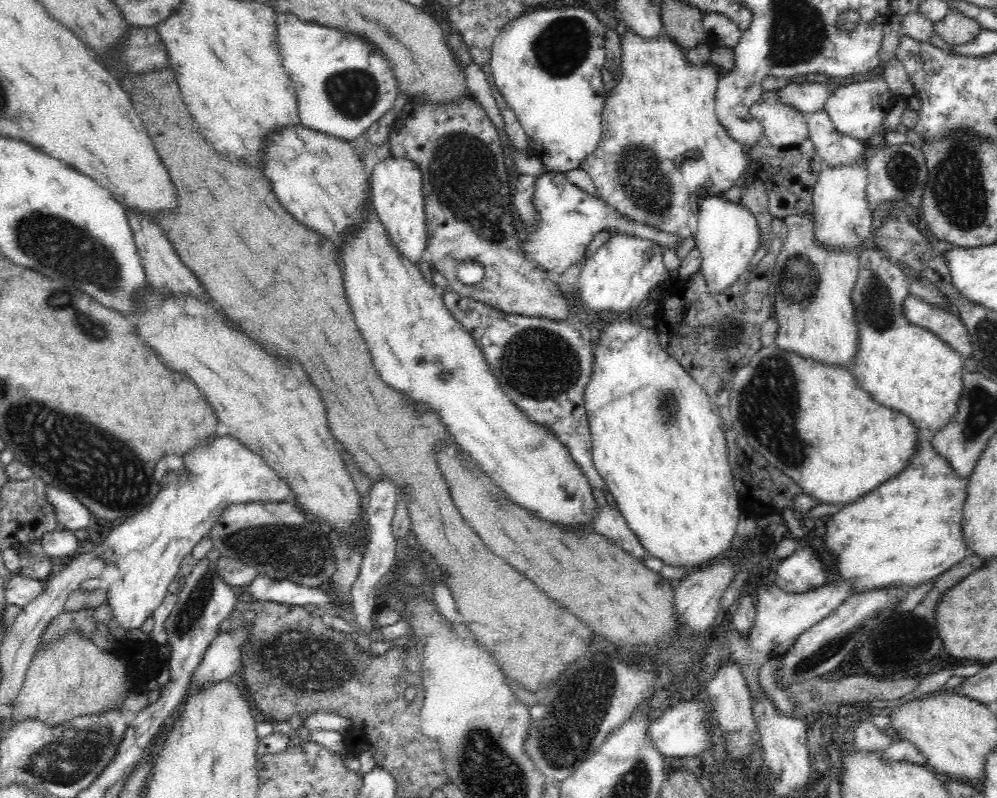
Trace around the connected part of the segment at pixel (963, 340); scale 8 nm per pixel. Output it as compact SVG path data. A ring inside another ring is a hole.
M909 294L904 300L903 313L912 324L929 329L964 358L971 356L970 337L958 314L930 306L925 300Z

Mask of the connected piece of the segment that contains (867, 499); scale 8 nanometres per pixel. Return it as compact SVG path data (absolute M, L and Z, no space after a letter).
M917 439L914 456L906 464L905 470L824 519L824 550L834 556L838 576L852 585L852 593L858 595L892 589L893 586L930 583L958 562L962 562L968 554L961 527L968 481L968 478L955 475L947 460L932 448L931 441Z

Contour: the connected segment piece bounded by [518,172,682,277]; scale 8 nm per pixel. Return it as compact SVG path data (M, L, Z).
M543 173L537 177L534 183L534 194L532 197L534 208L537 212L537 219L533 226L534 234L527 230L527 226L520 226L522 251L538 267L545 270L552 277L562 274L571 268L572 264L580 262L582 258L590 258L593 254L588 252L588 246L593 238L607 228L611 232L625 233L629 236L650 240L656 245L674 249L682 239L674 234L660 232L656 228L638 224L635 220L626 218L614 207L606 204L603 199L594 197L572 182L568 182L565 174Z

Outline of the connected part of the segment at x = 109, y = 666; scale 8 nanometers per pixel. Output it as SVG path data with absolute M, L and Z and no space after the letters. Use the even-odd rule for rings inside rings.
M64 632L52 641L46 649L38 650L28 664L24 684L13 703L14 720L36 719L56 727L77 717L98 715L108 708L124 708L128 657L121 660L117 654L100 650L77 632Z

